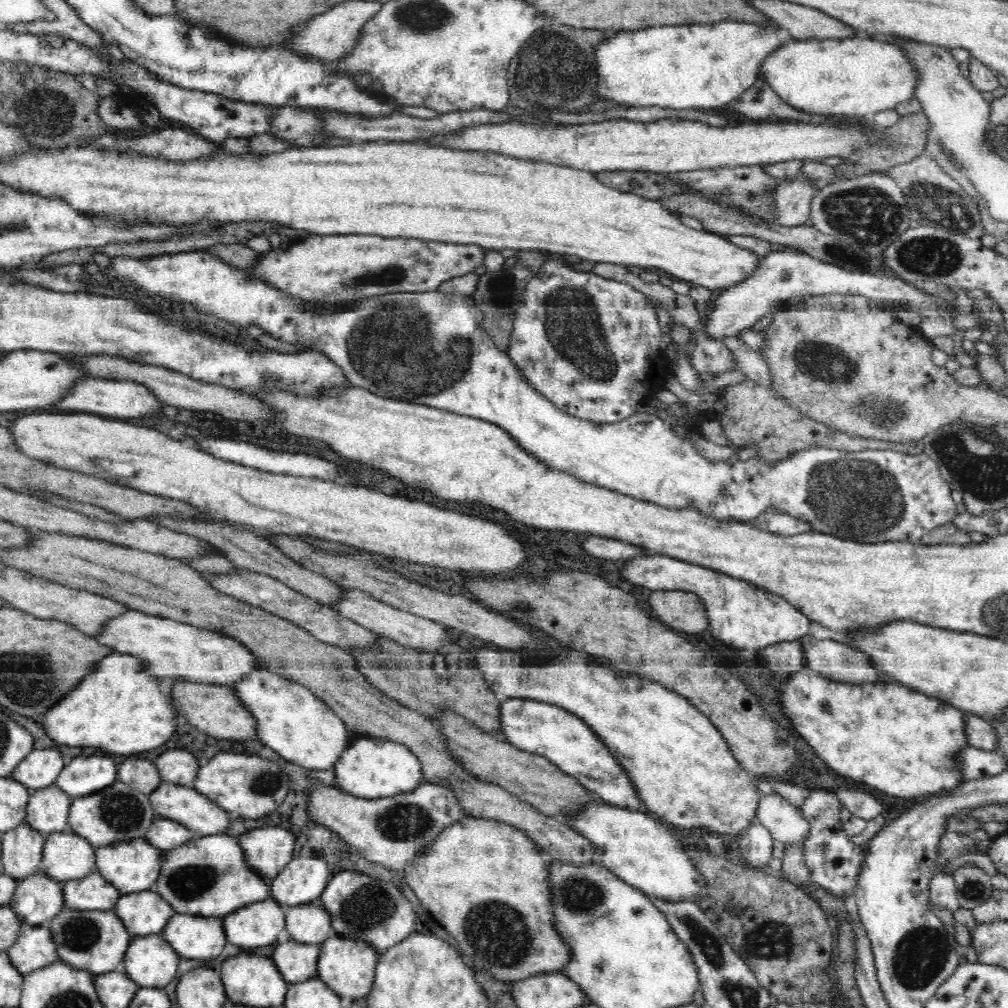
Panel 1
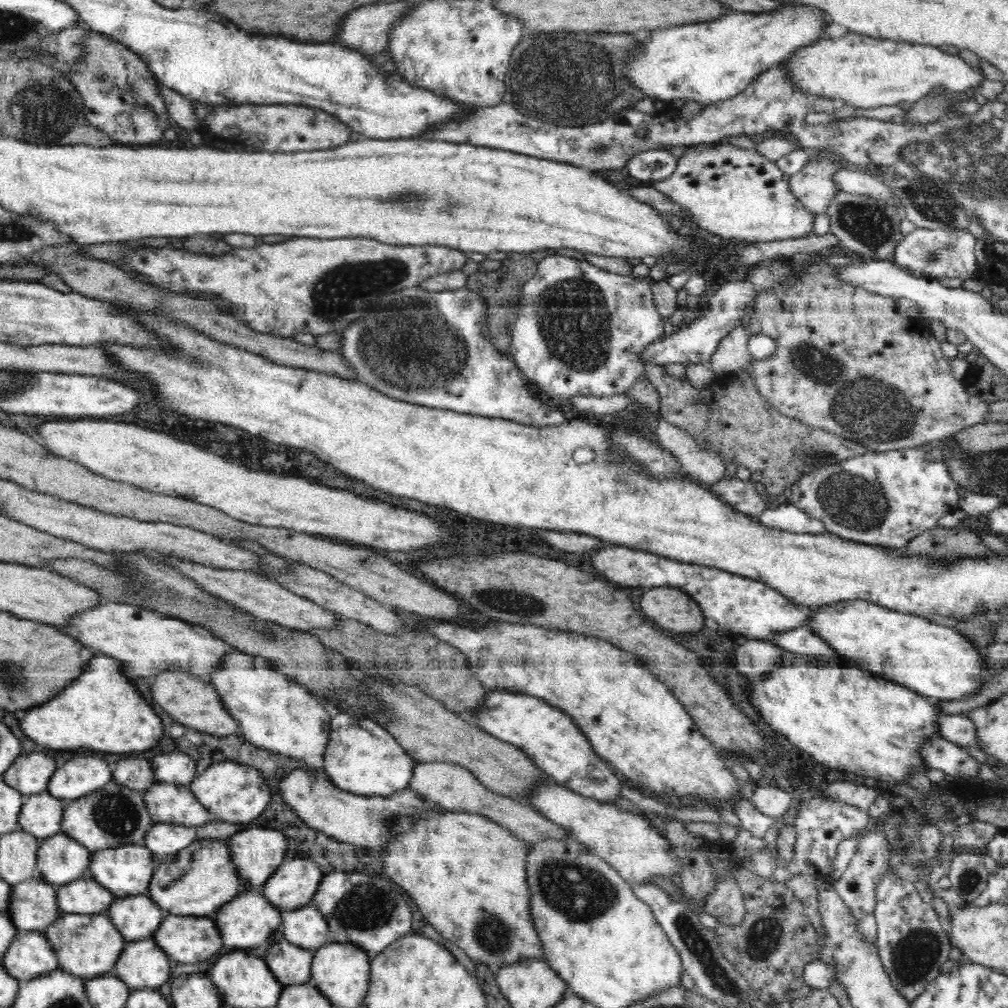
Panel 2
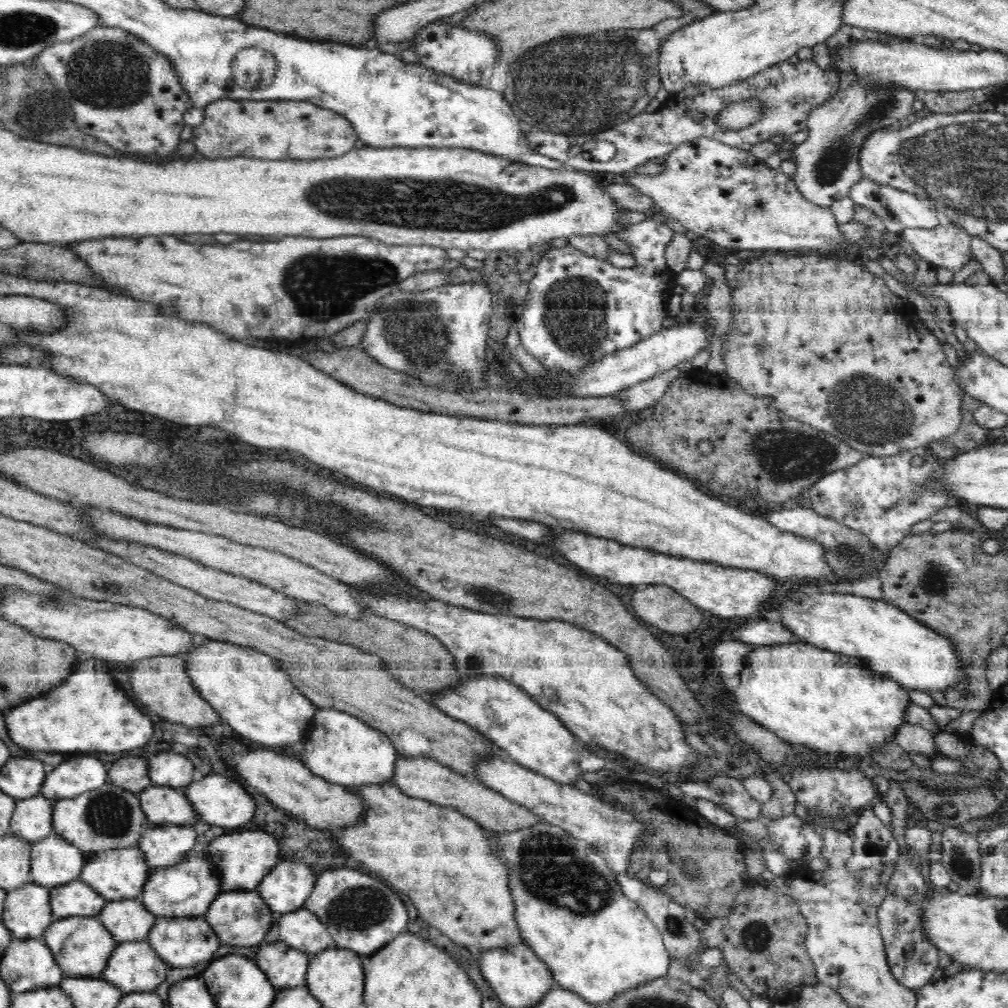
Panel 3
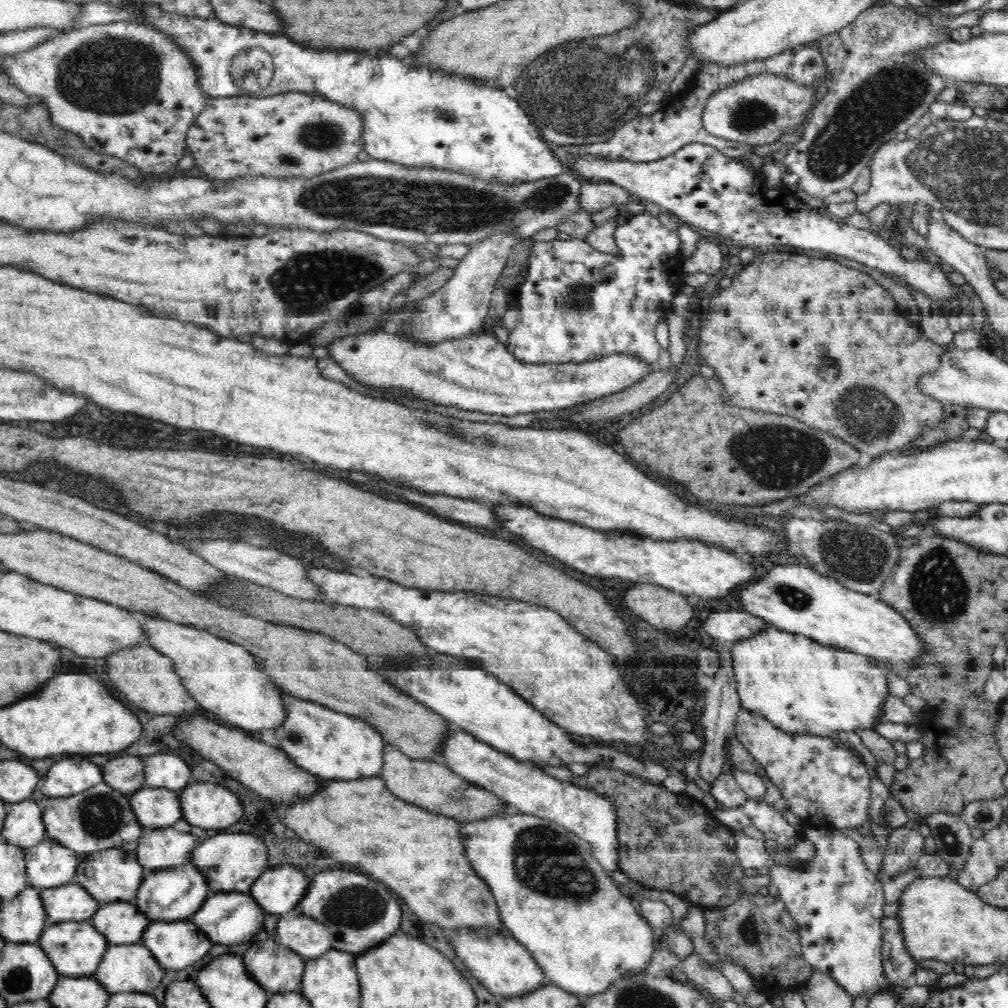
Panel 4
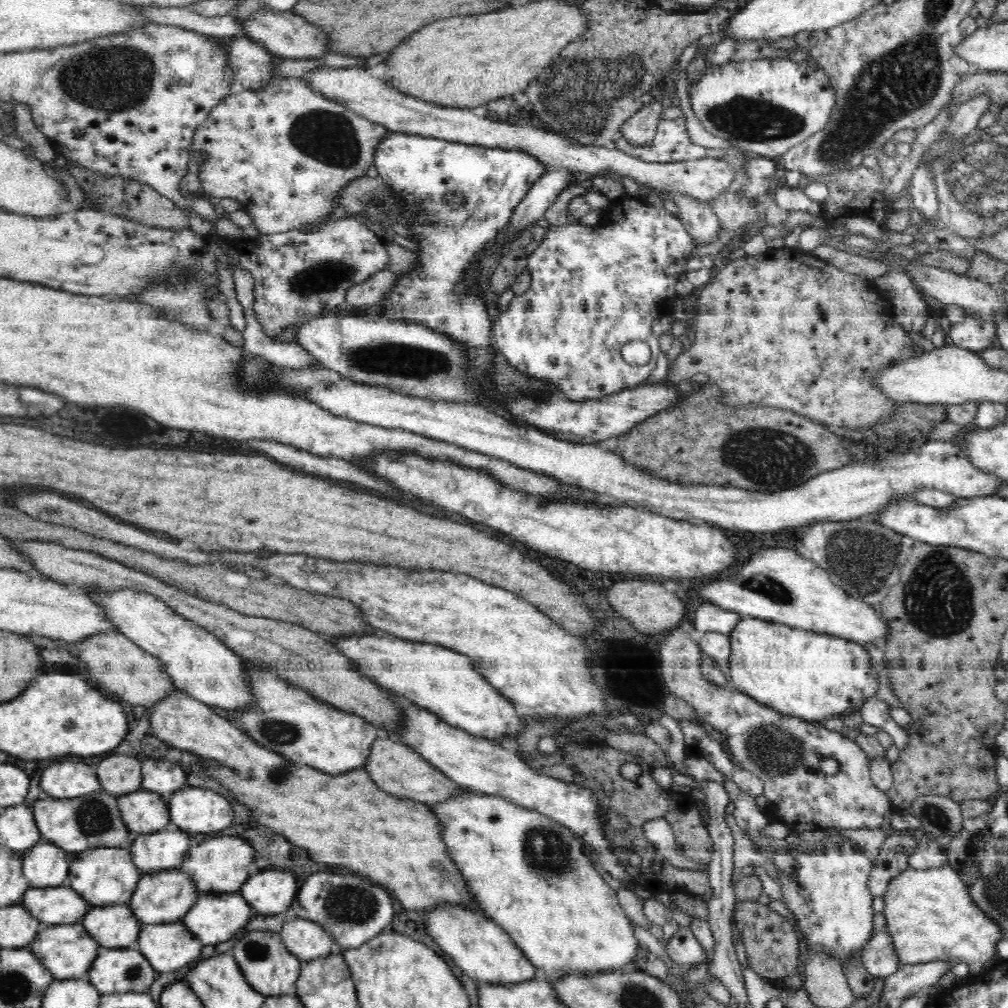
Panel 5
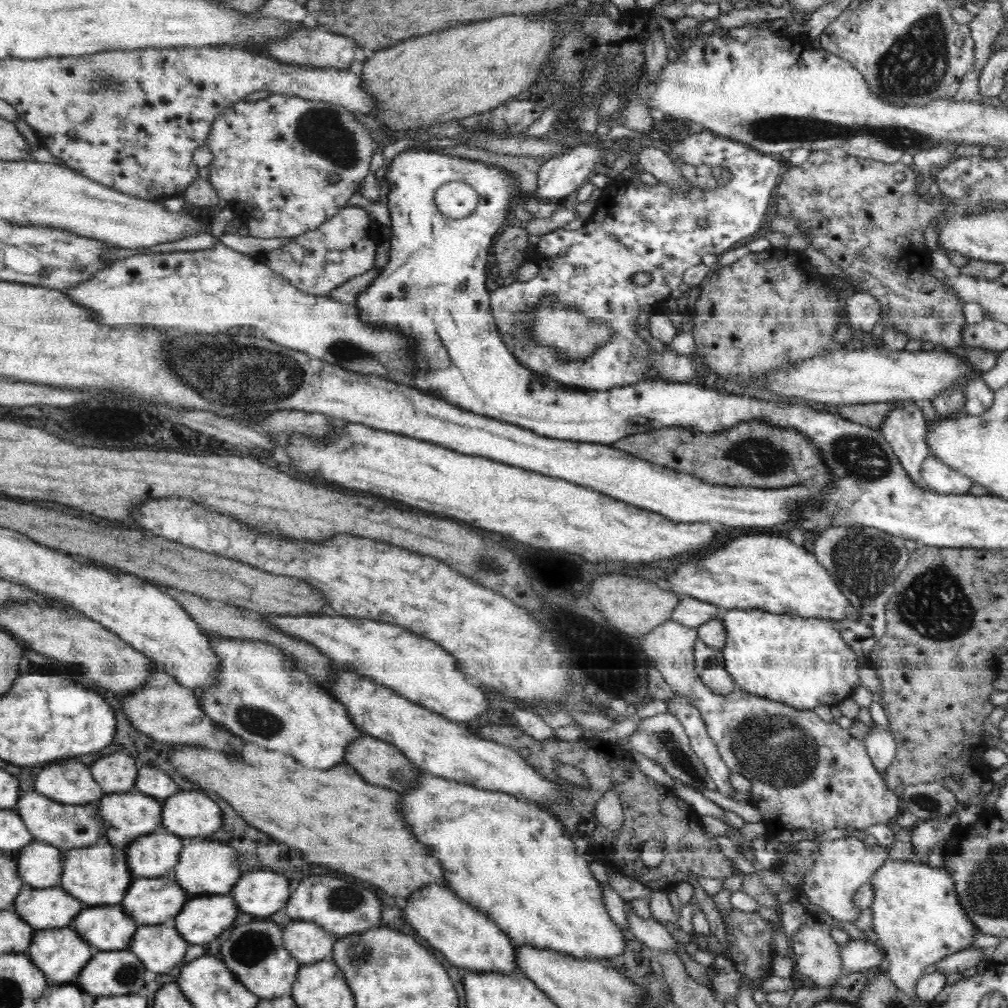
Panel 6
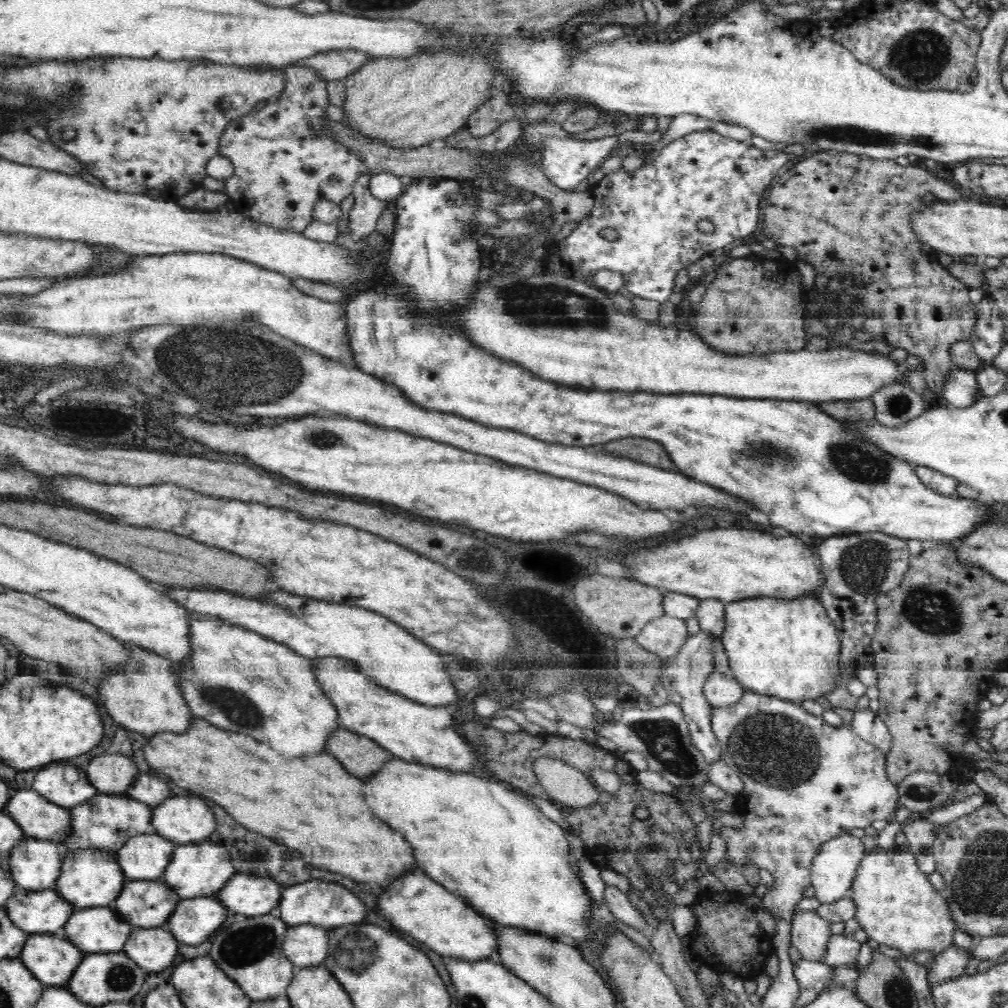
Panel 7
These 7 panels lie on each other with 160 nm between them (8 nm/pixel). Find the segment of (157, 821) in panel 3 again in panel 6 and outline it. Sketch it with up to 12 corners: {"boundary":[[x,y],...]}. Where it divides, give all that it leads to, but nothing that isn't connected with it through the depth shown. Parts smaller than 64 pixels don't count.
{"boundary":[[136,790],[96,801],[104,838],[126,848],[161,824],[162,802]]}

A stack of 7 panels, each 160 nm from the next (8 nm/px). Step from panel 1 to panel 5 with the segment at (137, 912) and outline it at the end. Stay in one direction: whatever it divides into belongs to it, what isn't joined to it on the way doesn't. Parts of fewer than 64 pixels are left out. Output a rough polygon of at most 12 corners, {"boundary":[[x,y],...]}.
{"boundary":[[126,904],[92,908],[84,928],[106,948],[126,948],[140,920]]}

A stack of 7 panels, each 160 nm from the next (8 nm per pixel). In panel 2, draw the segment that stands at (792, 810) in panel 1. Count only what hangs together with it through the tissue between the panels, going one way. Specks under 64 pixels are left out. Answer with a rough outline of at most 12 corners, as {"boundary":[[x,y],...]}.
{"boundary":[[774,786],[748,788],[747,795],[762,814],[786,815],[790,793]]}

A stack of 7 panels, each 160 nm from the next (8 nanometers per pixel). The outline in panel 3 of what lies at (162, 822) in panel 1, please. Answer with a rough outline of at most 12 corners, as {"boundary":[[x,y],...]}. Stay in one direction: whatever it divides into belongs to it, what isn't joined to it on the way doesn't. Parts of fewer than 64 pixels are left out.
{"boundary":[[152,826],[139,849],[148,866],[182,862],[196,844],[194,828]]}

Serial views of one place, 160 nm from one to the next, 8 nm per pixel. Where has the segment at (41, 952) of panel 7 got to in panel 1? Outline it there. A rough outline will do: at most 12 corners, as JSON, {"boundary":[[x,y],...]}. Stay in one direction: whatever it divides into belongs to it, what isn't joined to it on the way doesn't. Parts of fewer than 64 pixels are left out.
{"boundary":[[66,906],[50,919],[59,961],[121,968],[133,939],[114,912]]}

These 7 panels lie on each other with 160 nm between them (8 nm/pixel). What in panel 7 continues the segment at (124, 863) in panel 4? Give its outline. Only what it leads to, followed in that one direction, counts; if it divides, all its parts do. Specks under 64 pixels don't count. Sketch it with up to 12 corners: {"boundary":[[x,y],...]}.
{"boundary":[[63,850],[56,892],[78,908],[116,900],[126,877],[109,851]]}

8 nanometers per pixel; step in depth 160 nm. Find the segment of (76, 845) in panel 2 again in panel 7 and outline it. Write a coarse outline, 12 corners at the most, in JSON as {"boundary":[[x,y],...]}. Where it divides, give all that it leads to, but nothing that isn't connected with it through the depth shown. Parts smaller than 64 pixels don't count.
{"boundary":[[26,837],[8,856],[25,890],[46,890],[60,876],[56,842]]}

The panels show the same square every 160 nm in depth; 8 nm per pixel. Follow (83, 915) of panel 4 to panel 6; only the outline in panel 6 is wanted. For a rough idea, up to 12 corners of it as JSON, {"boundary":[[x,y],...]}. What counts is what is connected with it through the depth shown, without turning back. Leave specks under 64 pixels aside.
{"boundary":[[24,886],[13,910],[34,928],[62,928],[82,904],[62,888]]}

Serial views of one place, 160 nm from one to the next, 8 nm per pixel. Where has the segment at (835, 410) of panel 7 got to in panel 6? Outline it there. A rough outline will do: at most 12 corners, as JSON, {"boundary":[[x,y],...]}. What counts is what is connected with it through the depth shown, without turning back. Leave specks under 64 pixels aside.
{"boundary":[[847,404],[838,415],[880,431],[894,405]]}

